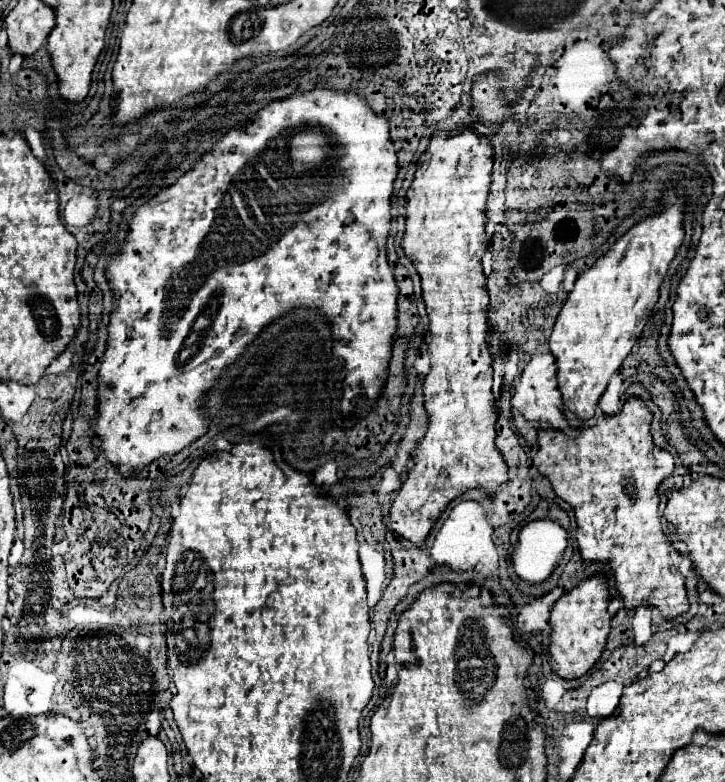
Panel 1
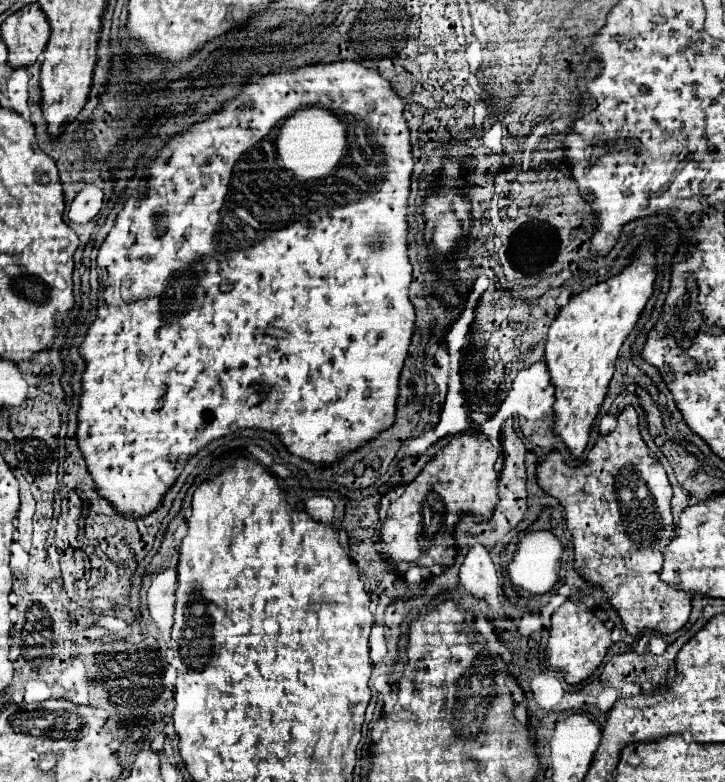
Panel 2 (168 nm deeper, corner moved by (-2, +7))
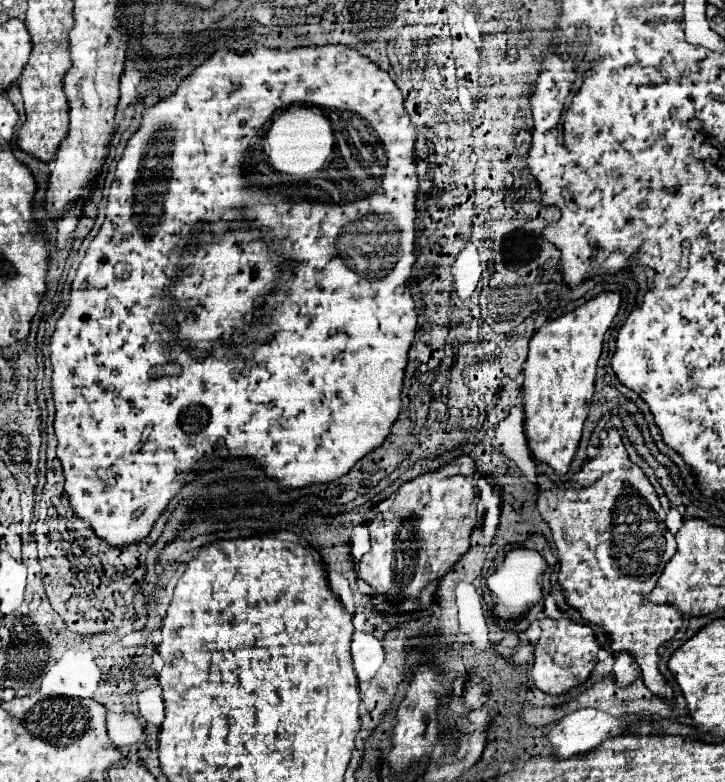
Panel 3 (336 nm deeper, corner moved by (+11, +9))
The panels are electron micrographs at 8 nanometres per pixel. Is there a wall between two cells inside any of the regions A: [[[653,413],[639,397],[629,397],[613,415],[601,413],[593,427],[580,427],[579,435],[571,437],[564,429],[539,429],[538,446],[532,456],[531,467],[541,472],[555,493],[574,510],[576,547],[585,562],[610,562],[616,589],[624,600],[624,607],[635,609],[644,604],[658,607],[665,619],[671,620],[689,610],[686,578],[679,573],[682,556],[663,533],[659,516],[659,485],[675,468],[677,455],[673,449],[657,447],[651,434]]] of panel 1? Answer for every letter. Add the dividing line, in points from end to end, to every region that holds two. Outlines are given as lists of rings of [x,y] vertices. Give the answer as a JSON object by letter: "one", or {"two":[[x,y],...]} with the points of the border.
{"A":"one"}

